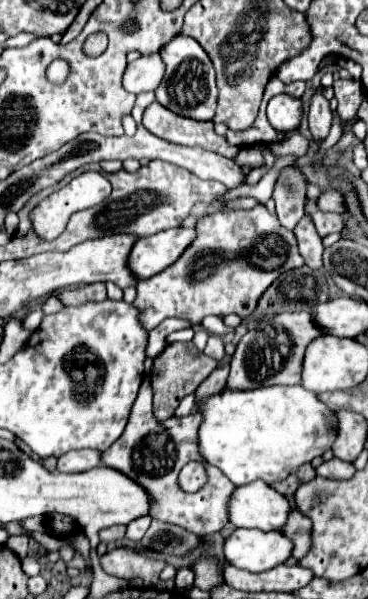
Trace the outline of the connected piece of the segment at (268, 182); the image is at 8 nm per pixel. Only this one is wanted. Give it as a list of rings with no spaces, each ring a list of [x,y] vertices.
[[[285,155],[283,159],[277,159],[275,165],[263,175],[263,179],[257,183],[257,185],[243,185],[243,187],[237,187],[237,189],[229,189],[223,197],[219,197],[219,201],[231,201],[235,197],[241,197],[241,195],[251,195],[255,197],[259,203],[265,203],[271,193],[273,193],[273,185],[279,177],[279,173],[285,169],[285,167],[291,167],[297,163],[297,157],[295,155]]]

